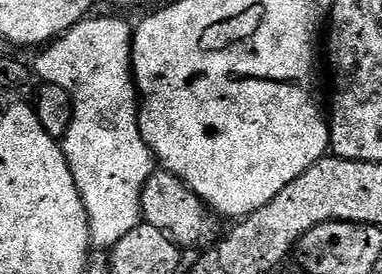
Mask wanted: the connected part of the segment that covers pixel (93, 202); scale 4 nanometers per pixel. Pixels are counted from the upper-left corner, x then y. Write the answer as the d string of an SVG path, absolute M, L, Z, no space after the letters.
M95 18L83 19L64 35L46 44L33 62L33 71L43 83L61 85L61 89L69 93L71 123L63 135L61 146L85 205L92 248L114 249L117 241L138 227L142 220L143 210L139 204L141 192L145 181L149 181L149 177L156 171L157 160L149 145L145 145L145 137L141 137L139 128L137 88L135 76L131 73L132 24L127 24L123 19Z

